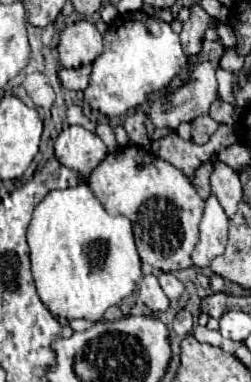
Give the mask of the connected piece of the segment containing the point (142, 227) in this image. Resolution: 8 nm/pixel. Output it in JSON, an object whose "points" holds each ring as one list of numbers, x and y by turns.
{"points":[[128,144,128,146,116,148,102,160,102,164,98,164,98,168,88,178,88,186,94,192,94,196,102,202,108,214,126,216,132,222,134,240,136,240,136,248,138,248,142,262,154,268,160,268,164,272,192,266,192,250,198,242,198,224,202,218,204,200,198,196,190,178,184,176,182,170,178,170,170,162,154,156,152,152,140,146]]}

